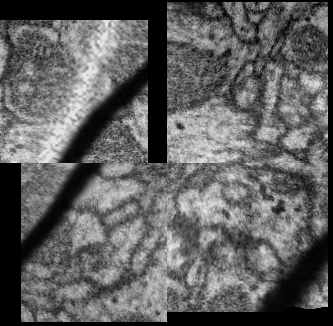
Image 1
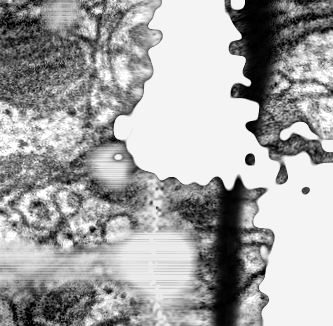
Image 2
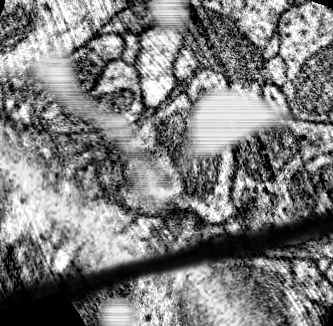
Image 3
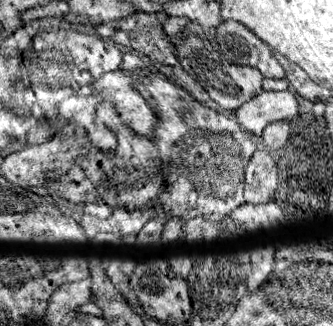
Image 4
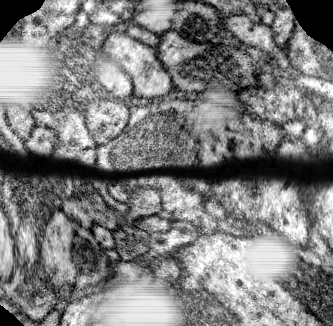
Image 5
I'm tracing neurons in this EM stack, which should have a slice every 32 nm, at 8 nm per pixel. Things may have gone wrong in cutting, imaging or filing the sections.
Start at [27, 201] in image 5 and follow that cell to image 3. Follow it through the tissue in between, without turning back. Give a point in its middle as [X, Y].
[321, 192]

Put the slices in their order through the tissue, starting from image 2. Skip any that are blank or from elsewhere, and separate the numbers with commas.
2, 3, 4, 5, 1

